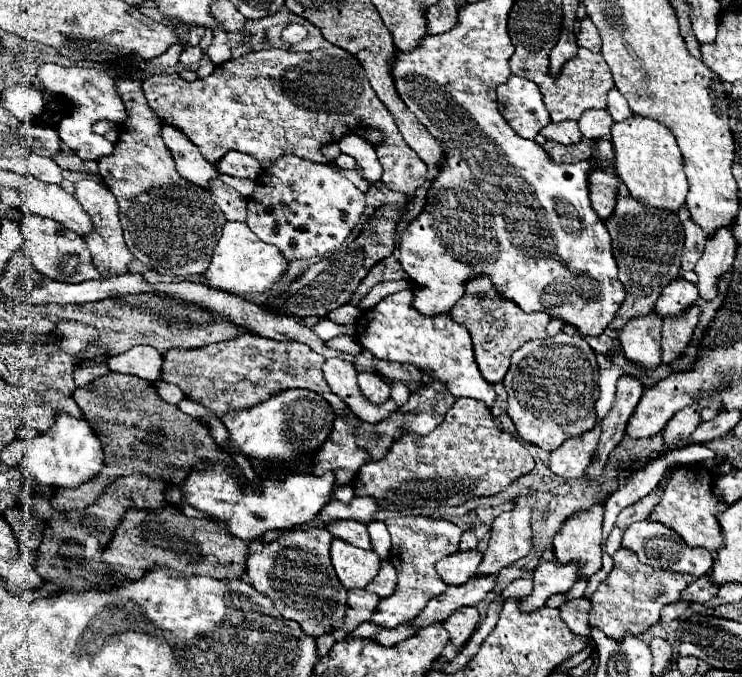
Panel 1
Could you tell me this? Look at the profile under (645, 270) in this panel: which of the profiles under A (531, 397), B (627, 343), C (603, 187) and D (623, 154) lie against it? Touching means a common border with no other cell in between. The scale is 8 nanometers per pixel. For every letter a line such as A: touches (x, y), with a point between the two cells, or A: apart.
A: touches (589, 345)
B: touches (633, 317)
C: touches (616, 202)
D: touches (642, 202)

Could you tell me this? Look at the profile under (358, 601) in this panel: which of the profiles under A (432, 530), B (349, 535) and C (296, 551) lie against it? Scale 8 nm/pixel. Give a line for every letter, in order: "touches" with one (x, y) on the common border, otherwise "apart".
A: touches (375, 609)
B: apart
C: touches (344, 609)

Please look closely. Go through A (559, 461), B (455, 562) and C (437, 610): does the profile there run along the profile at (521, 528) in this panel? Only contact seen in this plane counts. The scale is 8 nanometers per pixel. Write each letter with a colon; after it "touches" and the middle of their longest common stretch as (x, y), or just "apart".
A: apart
B: touches (480, 563)
C: touches (486, 573)

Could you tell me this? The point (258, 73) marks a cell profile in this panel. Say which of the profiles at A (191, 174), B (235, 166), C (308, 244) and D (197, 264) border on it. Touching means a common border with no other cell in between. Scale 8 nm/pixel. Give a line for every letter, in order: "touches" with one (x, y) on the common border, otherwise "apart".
A: touches (190, 141)
B: touches (244, 153)
C: touches (298, 157)
D: touches (148, 104)

